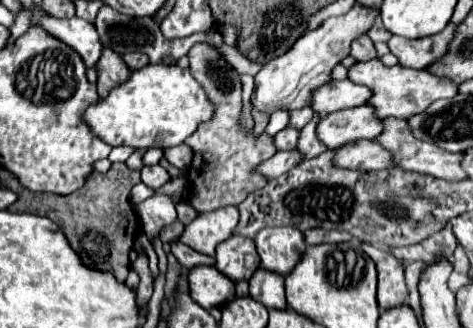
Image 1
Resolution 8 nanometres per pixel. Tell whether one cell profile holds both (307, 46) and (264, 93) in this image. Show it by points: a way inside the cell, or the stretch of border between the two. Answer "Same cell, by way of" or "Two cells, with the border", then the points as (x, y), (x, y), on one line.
Same cell, by way of (288, 72)

